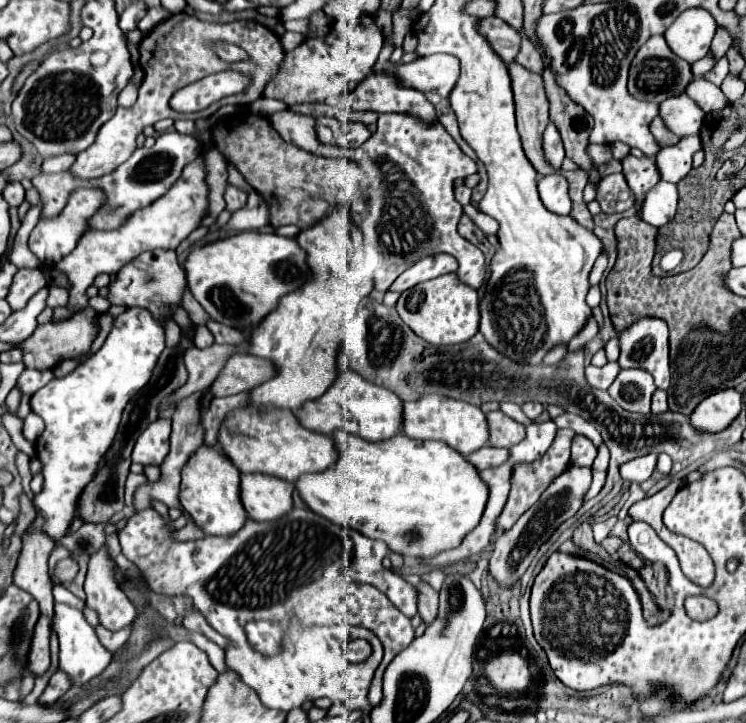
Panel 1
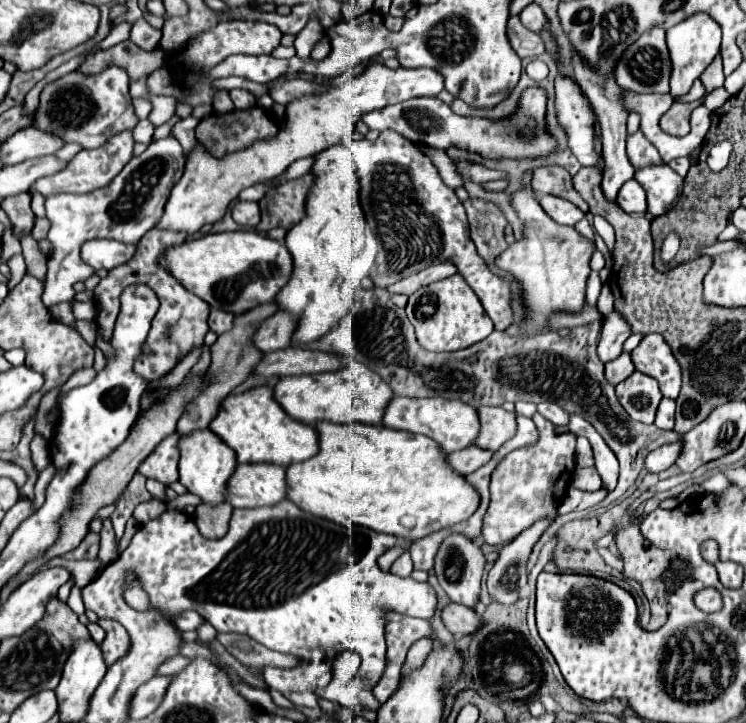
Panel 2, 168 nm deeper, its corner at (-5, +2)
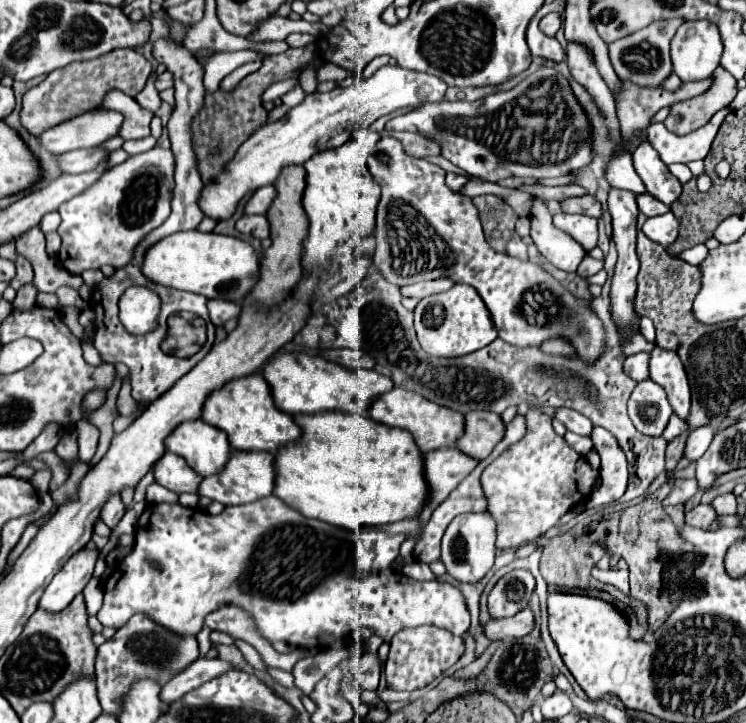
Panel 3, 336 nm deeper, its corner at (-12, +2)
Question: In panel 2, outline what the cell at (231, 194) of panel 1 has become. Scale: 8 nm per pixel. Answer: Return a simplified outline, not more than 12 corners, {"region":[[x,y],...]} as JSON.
{"region":[[237,202],[233,220],[243,226],[259,224],[257,202]]}

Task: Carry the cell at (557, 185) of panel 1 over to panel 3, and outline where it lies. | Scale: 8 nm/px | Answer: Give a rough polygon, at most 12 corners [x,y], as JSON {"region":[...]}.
{"region":[[556,214],[554,226],[584,250],[598,242],[598,220],[580,214]]}

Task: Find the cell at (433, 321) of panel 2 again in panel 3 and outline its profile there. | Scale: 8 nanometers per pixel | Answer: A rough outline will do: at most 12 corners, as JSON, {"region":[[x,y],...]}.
{"region":[[472,286],[420,300],[414,328],[430,356],[456,358],[494,342]]}

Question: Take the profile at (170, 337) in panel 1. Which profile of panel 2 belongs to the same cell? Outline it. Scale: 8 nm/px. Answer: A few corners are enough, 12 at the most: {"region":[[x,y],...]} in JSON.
{"region":[[275,312],[259,322],[251,342],[261,352],[287,348],[293,318]]}

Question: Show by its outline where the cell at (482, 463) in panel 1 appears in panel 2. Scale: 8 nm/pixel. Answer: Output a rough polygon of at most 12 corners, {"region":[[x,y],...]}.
{"region":[[469,446],[449,454],[459,474],[485,466],[493,452]]}

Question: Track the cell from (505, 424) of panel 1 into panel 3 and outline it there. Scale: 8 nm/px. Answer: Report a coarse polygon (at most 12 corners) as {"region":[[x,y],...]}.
{"region":[[464,414],[456,448],[474,460],[486,458],[504,436],[498,414]]}

